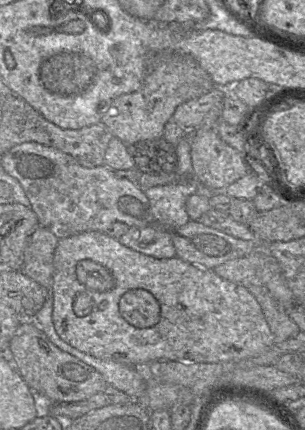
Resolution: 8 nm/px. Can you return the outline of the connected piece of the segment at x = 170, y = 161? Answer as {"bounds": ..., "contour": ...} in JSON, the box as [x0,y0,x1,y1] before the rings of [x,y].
{"bounds":[128,138,176,174],"contour":[[[161,138],[128,145],[135,168],[142,173],[168,174],[176,172],[176,147]]]}

